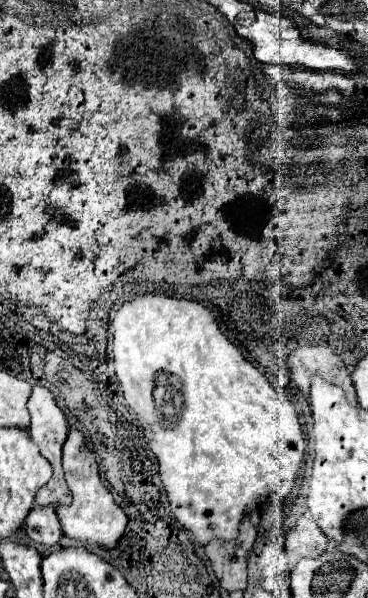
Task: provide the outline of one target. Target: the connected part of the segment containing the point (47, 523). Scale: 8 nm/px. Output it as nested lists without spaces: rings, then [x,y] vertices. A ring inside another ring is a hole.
[[[33,506],[33,510],[27,514],[27,534],[37,544],[53,546],[59,542],[63,530],[61,522],[57,518],[57,512],[53,506]]]

